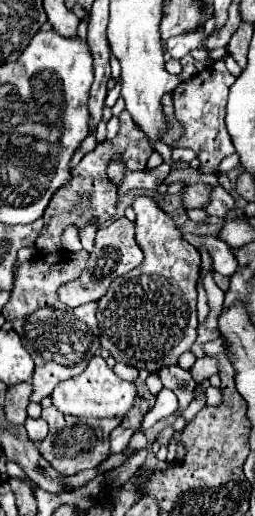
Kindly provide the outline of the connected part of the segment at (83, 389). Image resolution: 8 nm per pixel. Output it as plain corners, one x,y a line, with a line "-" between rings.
95,355
81,375
61,381
51,393
51,399
61,413
79,419
125,419
125,415
135,405
137,387
135,383
119,379
115,371
107,367
105,359
101,355

